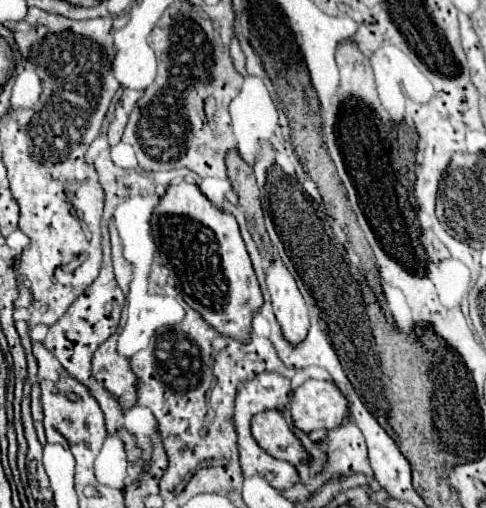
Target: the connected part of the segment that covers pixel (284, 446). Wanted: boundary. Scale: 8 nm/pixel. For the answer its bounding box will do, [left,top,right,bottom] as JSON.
[252,410,308,466]

